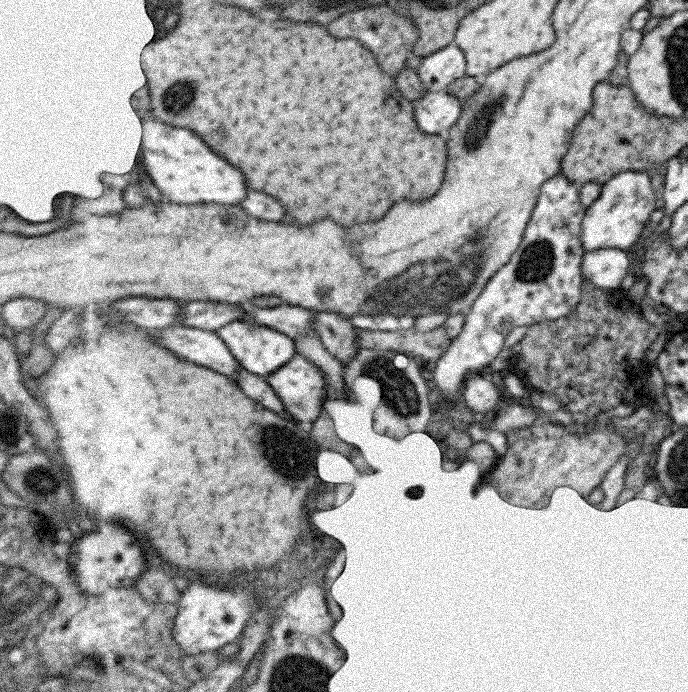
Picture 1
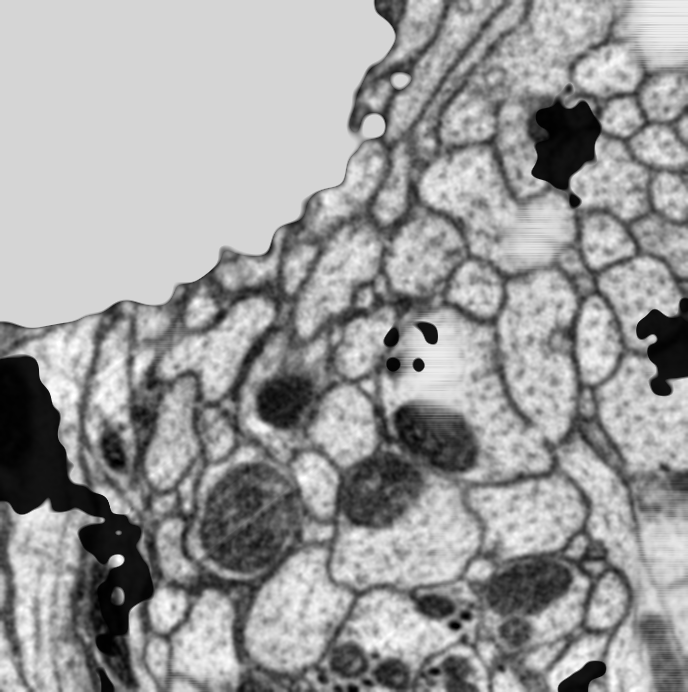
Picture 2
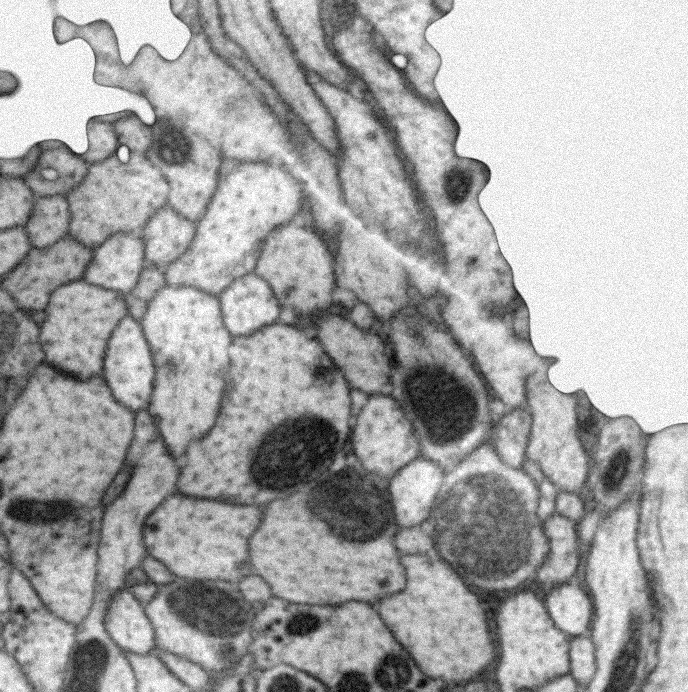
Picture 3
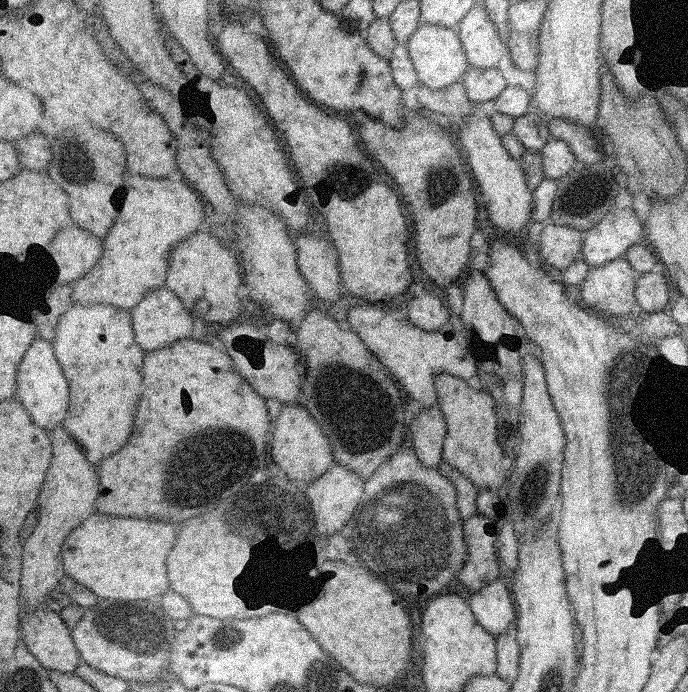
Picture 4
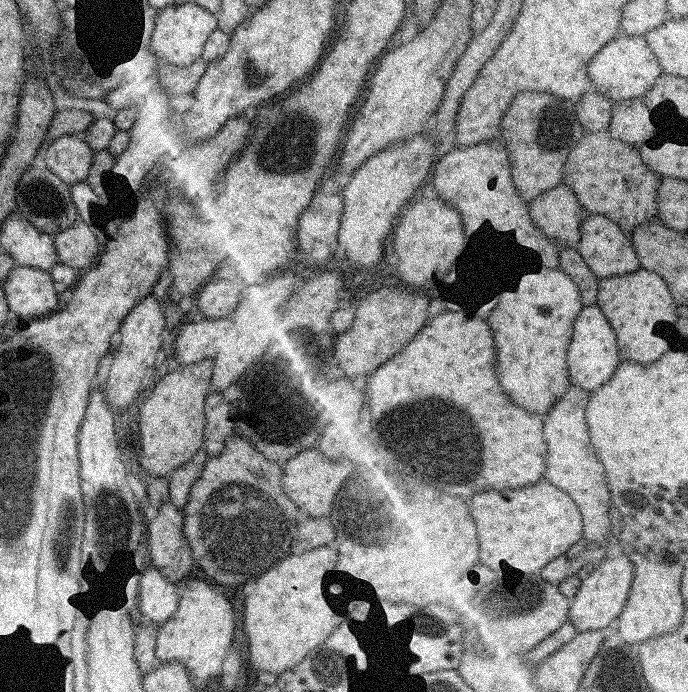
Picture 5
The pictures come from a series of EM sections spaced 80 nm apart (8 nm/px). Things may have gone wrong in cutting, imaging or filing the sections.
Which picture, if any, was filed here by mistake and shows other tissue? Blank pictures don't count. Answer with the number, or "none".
1

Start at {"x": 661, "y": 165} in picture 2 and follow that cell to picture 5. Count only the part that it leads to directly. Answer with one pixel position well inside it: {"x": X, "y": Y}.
{"x": 672, "y": 153}

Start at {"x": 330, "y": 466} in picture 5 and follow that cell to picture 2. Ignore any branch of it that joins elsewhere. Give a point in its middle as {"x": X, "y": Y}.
{"x": 319, "y": 482}

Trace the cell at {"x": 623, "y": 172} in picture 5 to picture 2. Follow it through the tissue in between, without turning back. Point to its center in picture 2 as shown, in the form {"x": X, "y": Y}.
{"x": 597, "y": 173}

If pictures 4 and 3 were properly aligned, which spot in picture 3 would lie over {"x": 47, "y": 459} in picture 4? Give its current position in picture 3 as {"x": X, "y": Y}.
{"x": 127, "y": 435}

